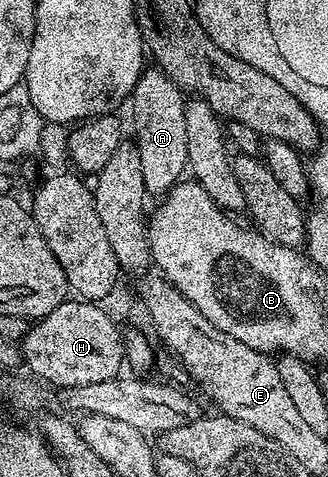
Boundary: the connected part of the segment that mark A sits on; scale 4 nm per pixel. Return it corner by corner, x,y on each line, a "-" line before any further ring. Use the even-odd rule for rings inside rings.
159,67
143,69
134,85
134,126
138,129
136,145
140,156
140,168
144,172
144,184
151,195
167,193
175,183
181,181
189,162
187,160
187,125
184,112
186,98
181,89
170,88
-
158,90
170,90
170,104
154,104
154,94

